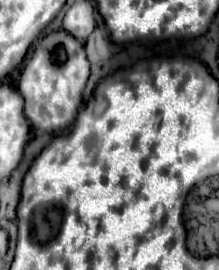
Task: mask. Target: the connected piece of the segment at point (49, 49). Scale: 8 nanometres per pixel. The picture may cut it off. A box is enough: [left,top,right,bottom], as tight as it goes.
[19,29,89,133]

